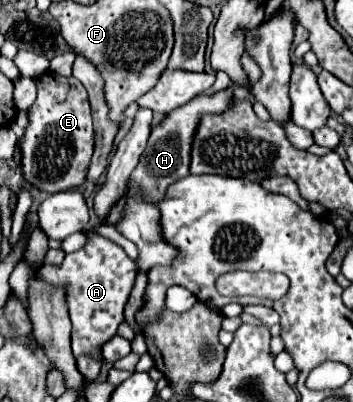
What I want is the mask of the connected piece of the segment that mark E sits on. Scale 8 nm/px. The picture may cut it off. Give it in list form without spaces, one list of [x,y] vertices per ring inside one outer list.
[[[44,73],[38,83],[38,97],[28,109],[28,127],[18,139],[22,177],[46,193],[74,191],[86,181],[94,153],[94,127],[84,85],[74,77]]]

